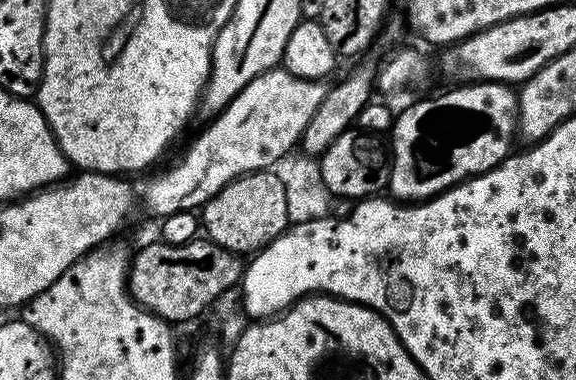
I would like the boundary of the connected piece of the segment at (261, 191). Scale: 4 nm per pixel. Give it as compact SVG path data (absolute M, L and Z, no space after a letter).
M270 169L256 170L253 174L236 178L228 186L221 188L221 192L203 203L201 213L203 226L207 229L206 237L239 256L245 255L246 250L262 250L289 225L285 187Z

